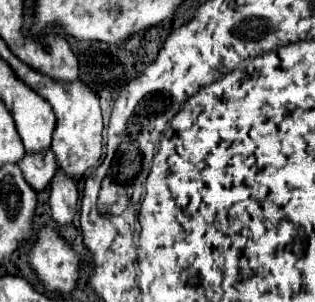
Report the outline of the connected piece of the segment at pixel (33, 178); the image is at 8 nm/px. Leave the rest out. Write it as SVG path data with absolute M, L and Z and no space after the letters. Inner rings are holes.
M50 148L46 152L38 152L38 156L26 152L26 156L18 162L18 166L24 172L26 182L38 192L50 184L52 176L58 170L58 164L54 160L54 152L50 152Z

